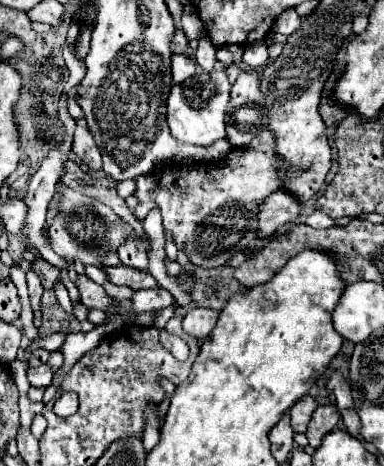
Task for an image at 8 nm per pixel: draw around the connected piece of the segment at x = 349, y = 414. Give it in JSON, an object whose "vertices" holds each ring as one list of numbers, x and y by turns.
{"vertices":[[353,409,343,410,341,416,346,430,352,435,359,435,361,423,356,411]]}

